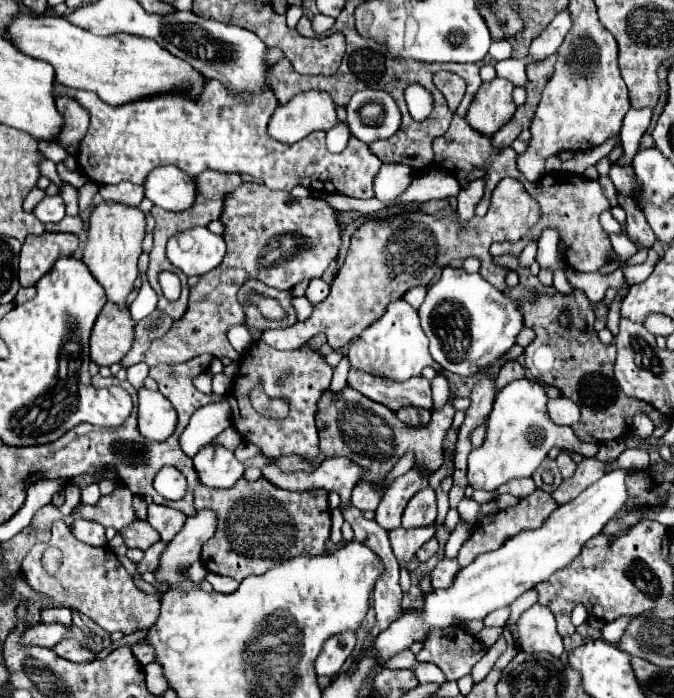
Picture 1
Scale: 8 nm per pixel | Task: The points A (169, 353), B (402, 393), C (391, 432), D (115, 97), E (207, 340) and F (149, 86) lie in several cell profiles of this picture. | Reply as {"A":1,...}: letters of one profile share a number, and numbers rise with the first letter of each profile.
{"A":1,"B":2,"C":3,"D":4,"E":1,"F":4}

